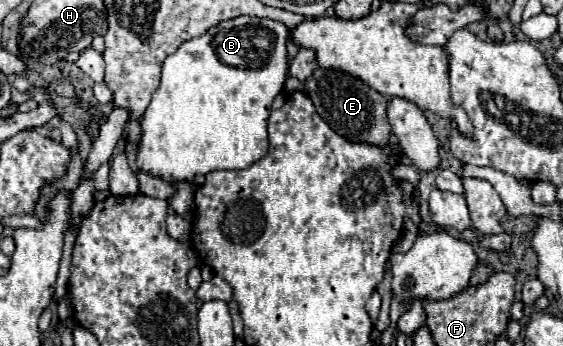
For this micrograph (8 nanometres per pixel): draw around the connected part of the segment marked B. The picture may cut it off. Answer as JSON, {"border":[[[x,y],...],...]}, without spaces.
{"border":[[[238,16],[212,26],[206,34],[184,42],[164,60],[162,80],[152,94],[152,102],[142,114],[142,140],[136,152],[140,172],[162,178],[164,182],[192,182],[196,174],[214,170],[242,170],[268,152],[268,116],[276,94],[288,76],[286,42],[290,30],[276,20]]]}

